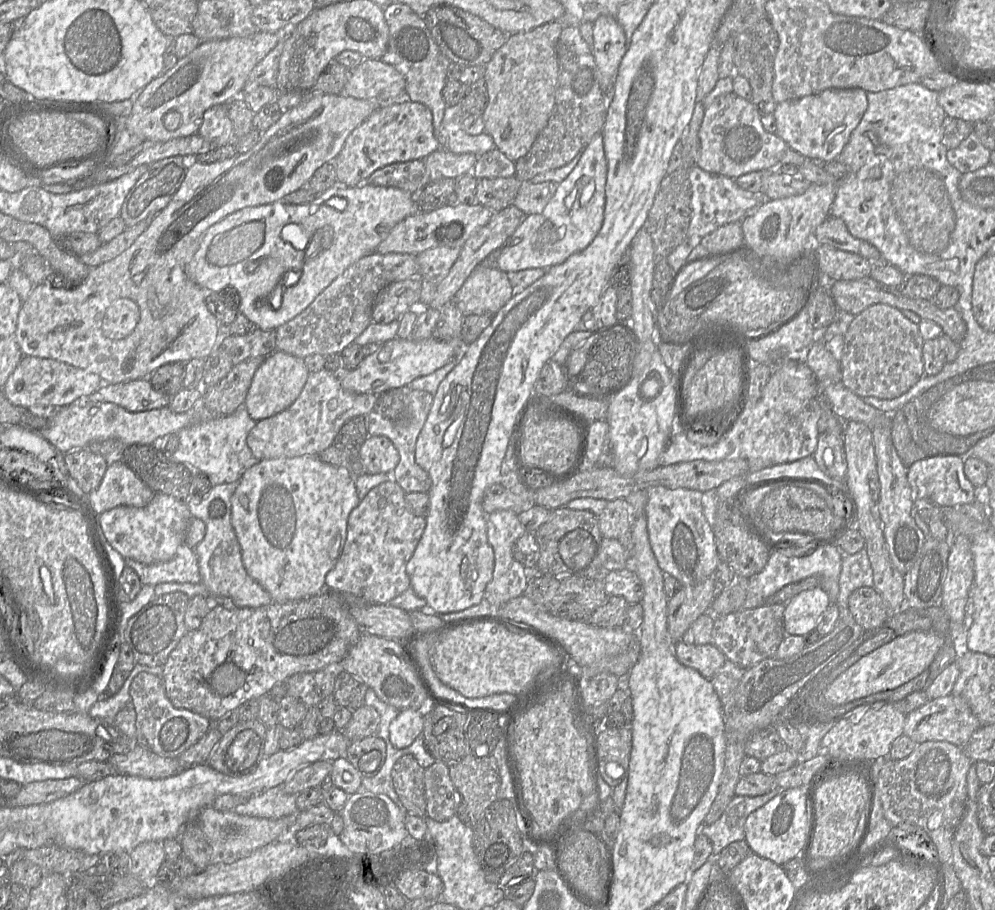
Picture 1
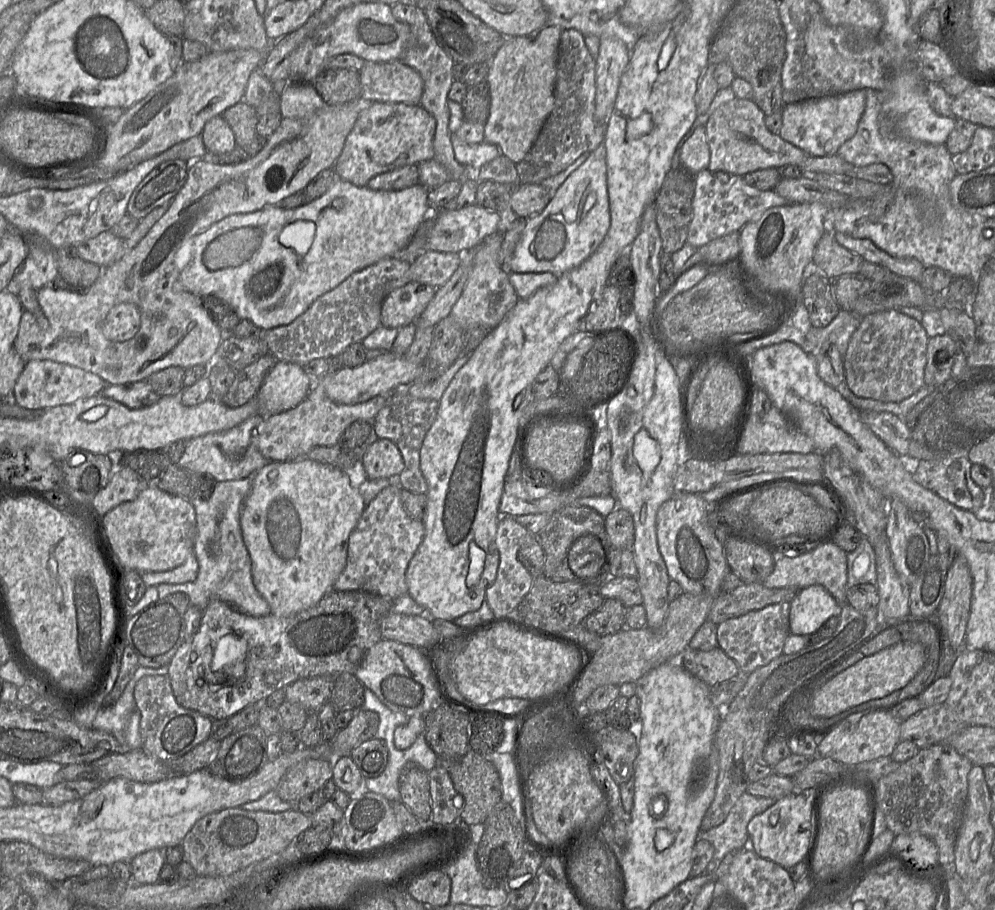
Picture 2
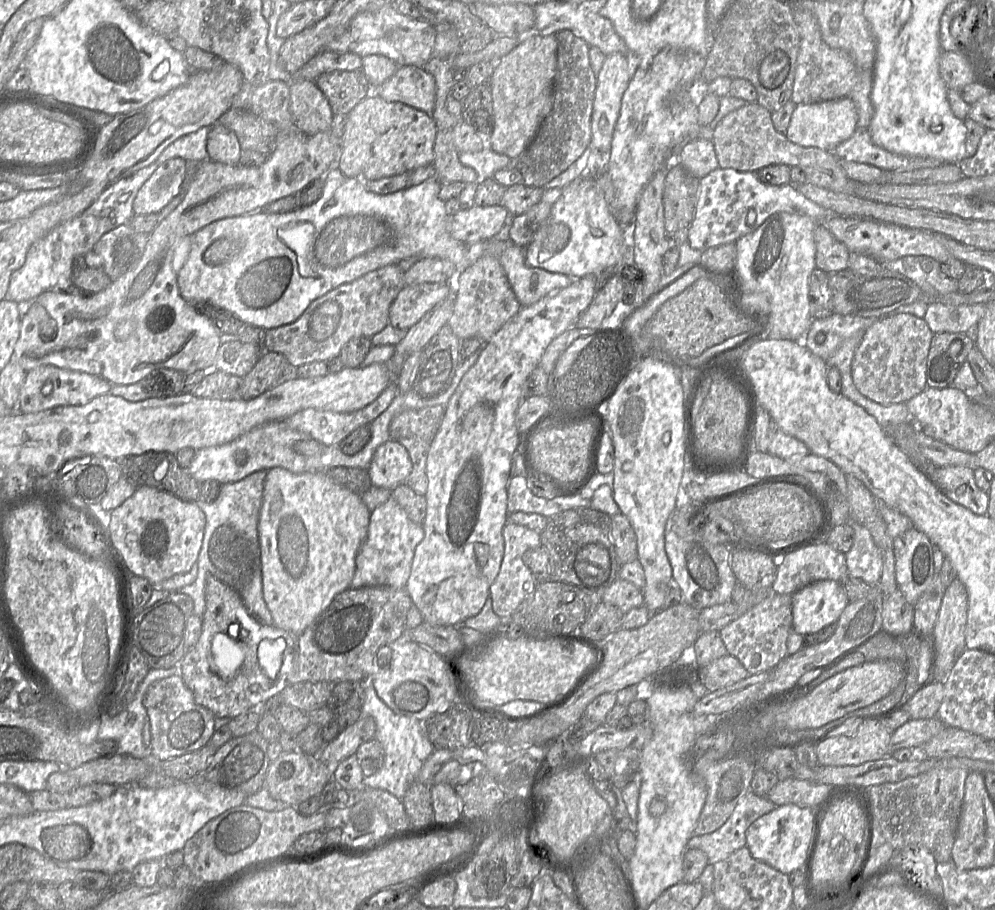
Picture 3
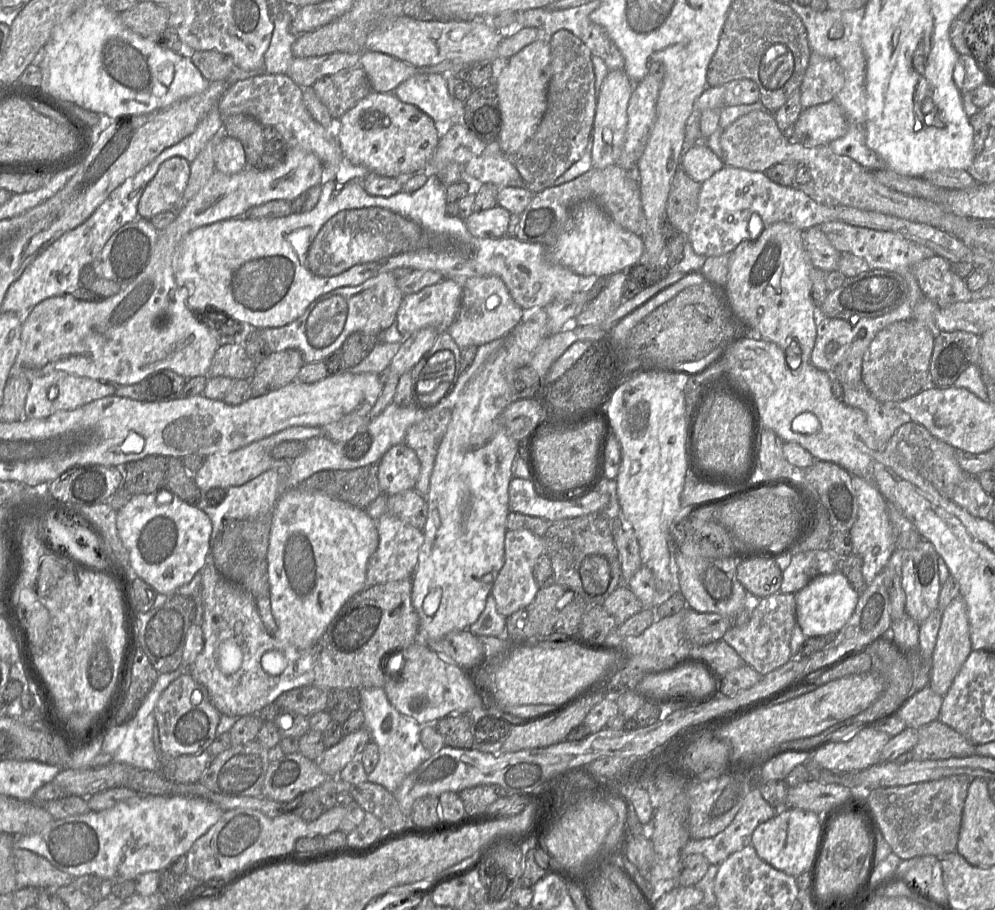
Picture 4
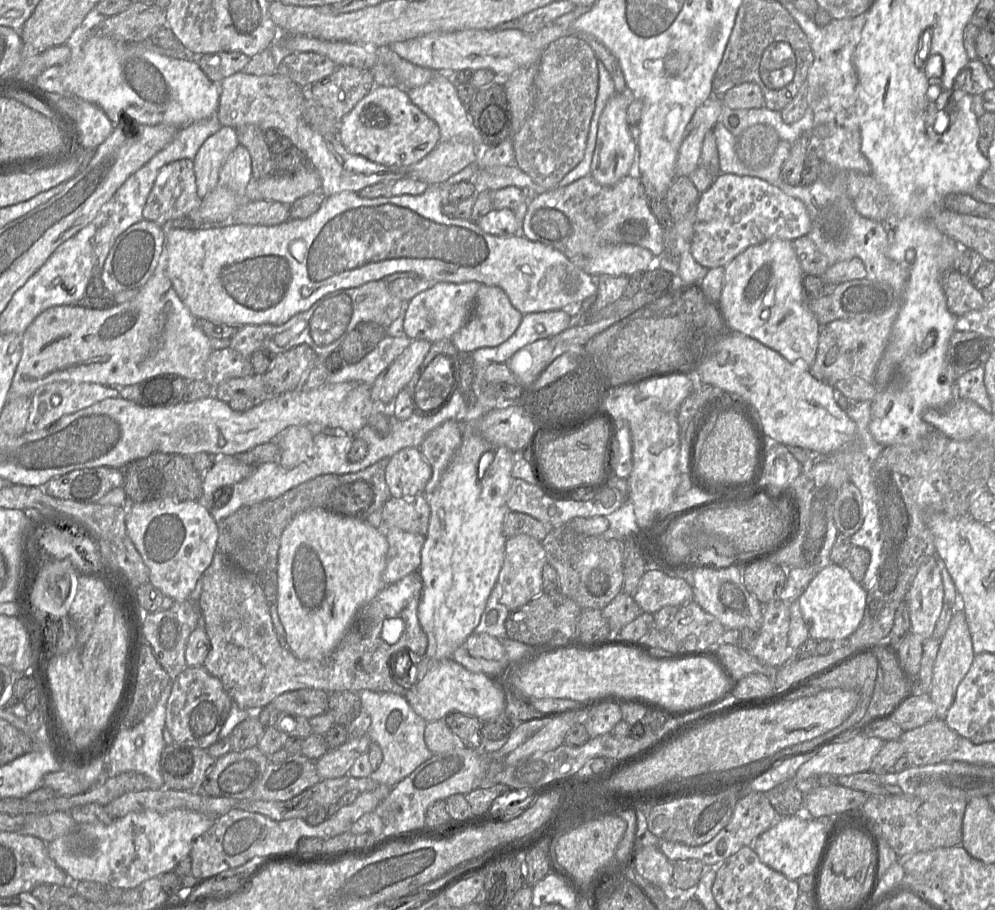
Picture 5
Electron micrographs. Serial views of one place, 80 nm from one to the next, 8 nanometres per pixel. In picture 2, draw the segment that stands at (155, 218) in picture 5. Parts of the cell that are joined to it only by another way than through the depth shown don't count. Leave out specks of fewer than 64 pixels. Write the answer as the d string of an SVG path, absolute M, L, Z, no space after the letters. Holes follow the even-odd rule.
M175 159L155 167L135 188L127 214L138 220L146 217L178 194L188 178L187 161Z

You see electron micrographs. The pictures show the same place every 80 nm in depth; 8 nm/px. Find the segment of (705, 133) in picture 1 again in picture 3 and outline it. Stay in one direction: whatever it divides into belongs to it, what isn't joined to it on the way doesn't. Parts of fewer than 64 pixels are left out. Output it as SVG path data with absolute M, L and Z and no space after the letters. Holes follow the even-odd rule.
M757 102L728 113L716 126L713 144L719 168L730 168L740 172L757 172L775 164L799 167L806 173L807 182L818 187L847 195L855 195L855 183L841 165L833 151L816 147L803 147L790 141L785 133L778 132L772 122L772 113Z

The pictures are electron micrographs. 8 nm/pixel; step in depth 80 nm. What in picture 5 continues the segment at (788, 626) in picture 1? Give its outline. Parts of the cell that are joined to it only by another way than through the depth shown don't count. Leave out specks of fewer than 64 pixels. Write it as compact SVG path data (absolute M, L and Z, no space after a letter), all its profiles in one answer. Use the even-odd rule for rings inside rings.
M830 563L821 569L798 597L801 614L810 638L842 641L859 627L867 591L842 565Z

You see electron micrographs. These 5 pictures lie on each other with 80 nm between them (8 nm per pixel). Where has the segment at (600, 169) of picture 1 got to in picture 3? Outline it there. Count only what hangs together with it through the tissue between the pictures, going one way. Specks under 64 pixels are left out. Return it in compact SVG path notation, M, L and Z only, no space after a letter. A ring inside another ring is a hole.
M580 176L562 188L548 219L526 246L526 263L572 279L613 273L630 259L628 230L612 215L602 192L590 176Z

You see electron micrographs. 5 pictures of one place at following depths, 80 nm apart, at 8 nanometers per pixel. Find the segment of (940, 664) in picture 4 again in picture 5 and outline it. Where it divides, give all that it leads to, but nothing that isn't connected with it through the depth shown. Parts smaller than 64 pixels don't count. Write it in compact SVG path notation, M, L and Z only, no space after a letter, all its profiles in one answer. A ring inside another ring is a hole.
M955 611L946 633L940 640L929 689L931 699L936 705L936 718L944 720L948 710L953 704L957 688L968 673L975 655L965 614L963 611Z

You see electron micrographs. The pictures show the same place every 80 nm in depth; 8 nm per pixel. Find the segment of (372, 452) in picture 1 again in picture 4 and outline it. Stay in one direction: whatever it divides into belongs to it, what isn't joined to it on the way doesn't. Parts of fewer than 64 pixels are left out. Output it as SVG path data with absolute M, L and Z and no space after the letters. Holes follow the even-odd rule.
M404 443L391 447L378 462L379 486L387 496L414 489L419 475L420 461Z

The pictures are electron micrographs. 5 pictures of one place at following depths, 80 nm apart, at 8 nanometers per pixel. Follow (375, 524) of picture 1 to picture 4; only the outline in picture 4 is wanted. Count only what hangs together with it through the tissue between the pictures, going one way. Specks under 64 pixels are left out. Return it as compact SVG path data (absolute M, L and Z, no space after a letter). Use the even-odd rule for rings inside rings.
M388 512L376 520L376 526L379 543L367 564L366 586L410 579L416 570L419 549L424 542L423 530L403 522Z

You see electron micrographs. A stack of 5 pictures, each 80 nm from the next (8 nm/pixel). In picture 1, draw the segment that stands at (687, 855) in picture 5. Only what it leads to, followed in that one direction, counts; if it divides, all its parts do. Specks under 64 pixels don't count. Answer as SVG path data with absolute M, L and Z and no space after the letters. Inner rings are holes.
M774 787L770 792L759 796L737 796L730 801L721 817L711 825L703 825L700 832L712 843L712 854L718 856L723 848L732 842L744 840L744 824L750 813L760 808L779 794Z

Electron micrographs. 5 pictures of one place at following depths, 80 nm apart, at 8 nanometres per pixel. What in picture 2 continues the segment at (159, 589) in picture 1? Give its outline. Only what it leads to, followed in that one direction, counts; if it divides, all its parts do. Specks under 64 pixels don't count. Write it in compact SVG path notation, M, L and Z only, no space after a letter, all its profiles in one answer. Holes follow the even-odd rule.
M252 478L217 482L209 499L190 499L196 513L197 535L194 554L198 559L199 571L195 581L183 584L159 584L159 598L174 593L185 593L191 605L206 609L212 600L221 600L253 617L264 617L271 613L268 602L261 596L253 583L252 564L245 546L240 527L240 516L244 501L252 486Z

